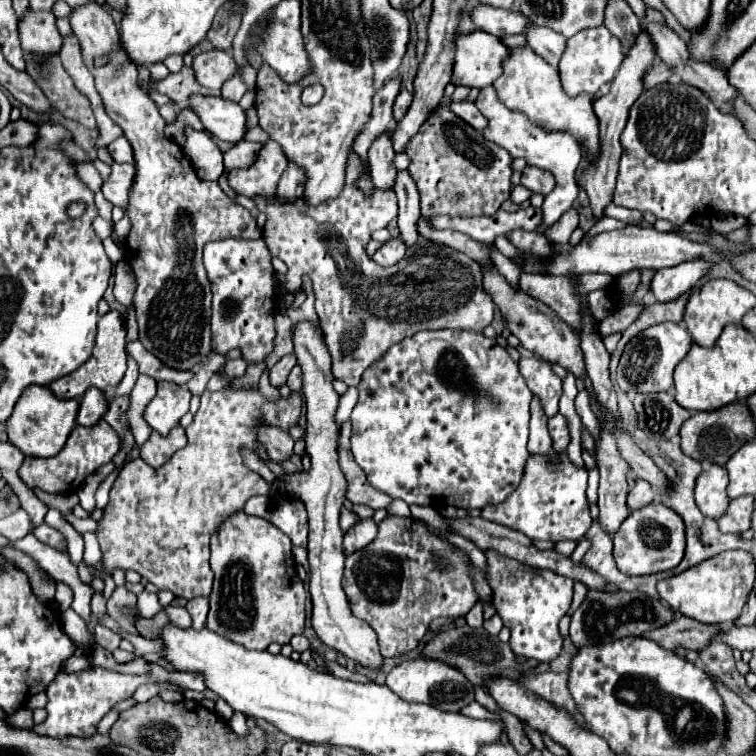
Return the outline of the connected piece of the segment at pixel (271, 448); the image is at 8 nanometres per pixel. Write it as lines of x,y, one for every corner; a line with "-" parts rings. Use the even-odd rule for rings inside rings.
263,428
259,432
259,440
267,448
267,454
275,464
283,464
293,454
293,438
279,428

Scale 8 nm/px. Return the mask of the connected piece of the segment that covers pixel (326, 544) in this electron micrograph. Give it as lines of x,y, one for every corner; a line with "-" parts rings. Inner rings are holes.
303,320
293,326
293,346
297,362
303,370
303,396
307,404
307,434
305,434
305,452
311,456
311,468
307,472
297,472
287,476
287,492
293,498
299,498
309,516
309,592
313,600
313,630
329,648
337,650
341,656
357,660
365,668
381,668
383,658
377,646
375,630
353,616
347,596
341,586
343,578
343,530
339,526
341,508
345,502
347,480
343,470
339,468
337,456
337,438
339,424
335,422
335,412
339,404
339,394
333,388
331,374
331,356
325,346
325,340
315,322
-
307,436
311,438
311,452
307,450

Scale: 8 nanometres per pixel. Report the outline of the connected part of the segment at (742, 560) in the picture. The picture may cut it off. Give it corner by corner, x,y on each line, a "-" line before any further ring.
733,550
723,552
721,556
713,556
677,576
661,580
657,584
657,590
661,600
665,600
675,612
681,612
683,616
689,616
703,624
721,624
739,618
747,592
751,592
753,588
753,580
755,580
753,556
743,550

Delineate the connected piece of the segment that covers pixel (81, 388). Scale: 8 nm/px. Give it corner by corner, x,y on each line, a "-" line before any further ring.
117,310
107,312
105,316
99,318
97,324
97,342
93,348
93,356
75,372
71,372
69,376
63,376
61,380
55,380
53,384
49,384
49,388
53,390
53,394
57,394
59,398
81,398
85,394
87,388
99,388
99,390
109,390
115,388
127,368
127,352
125,352
125,320

